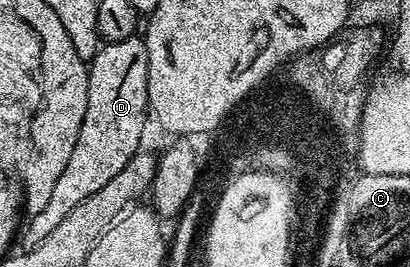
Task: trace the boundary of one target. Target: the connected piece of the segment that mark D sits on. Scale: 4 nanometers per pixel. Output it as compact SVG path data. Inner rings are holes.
M136 35L120 41L108 41L95 54L95 58L89 62L87 74L89 75L89 107L85 107L85 123L81 123L81 135L77 135L77 144L73 146L73 156L65 166L65 171L57 179L53 195L49 203L37 215L33 215L26 222L28 246L39 245L45 235L52 233L57 228L57 223L77 207L89 195L97 195L109 179L114 179L121 167L133 159L133 155L140 152L143 141L143 128L149 122L149 106L147 104L147 72L149 71L149 55L147 54L147 42L142 36Z

